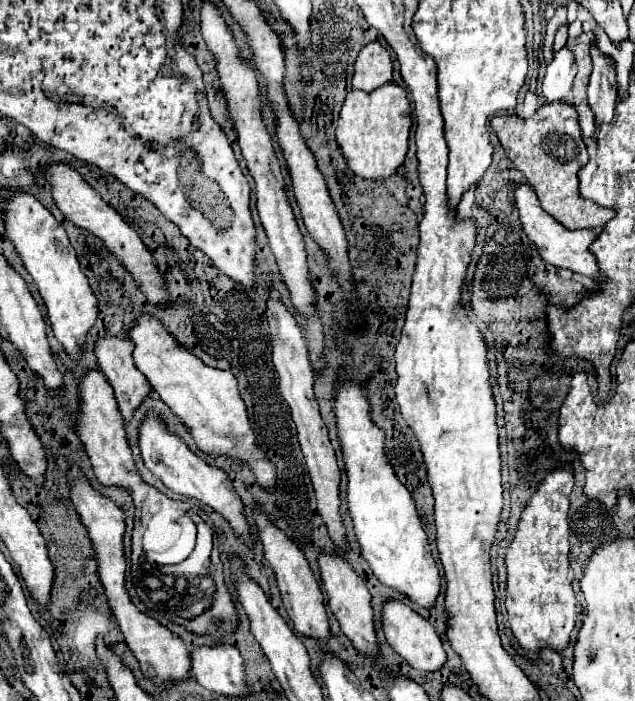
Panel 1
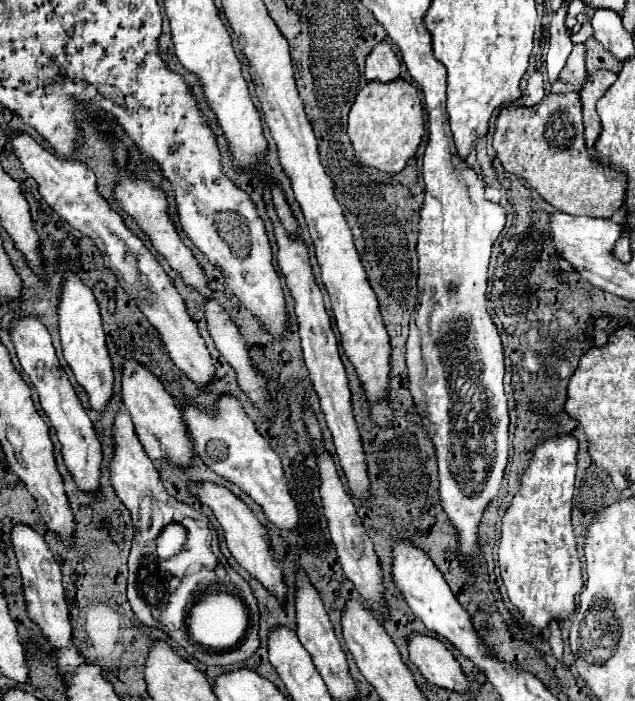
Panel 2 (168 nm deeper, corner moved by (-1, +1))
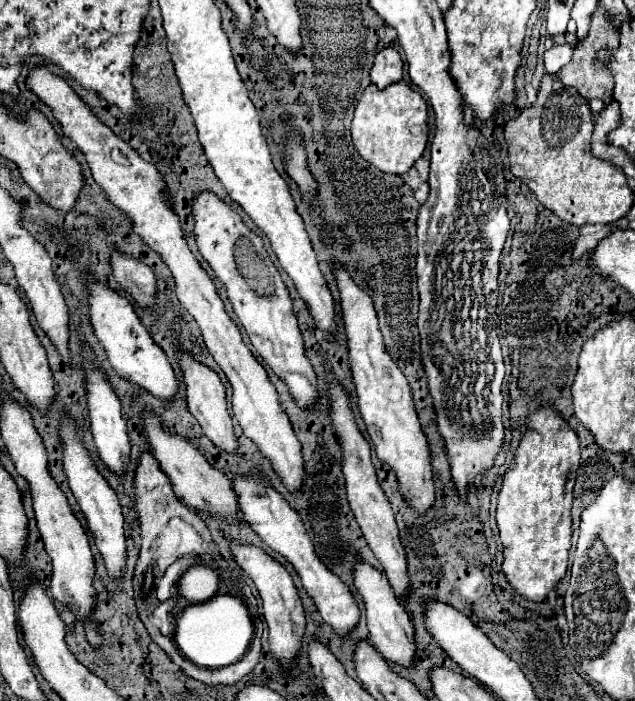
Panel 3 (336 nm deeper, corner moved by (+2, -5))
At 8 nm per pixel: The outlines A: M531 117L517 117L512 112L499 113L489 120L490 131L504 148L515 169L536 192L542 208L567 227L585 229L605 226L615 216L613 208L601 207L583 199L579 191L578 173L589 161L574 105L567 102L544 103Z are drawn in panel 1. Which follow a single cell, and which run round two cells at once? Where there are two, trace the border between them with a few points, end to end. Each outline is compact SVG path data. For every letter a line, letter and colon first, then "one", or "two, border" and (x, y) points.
A: one

